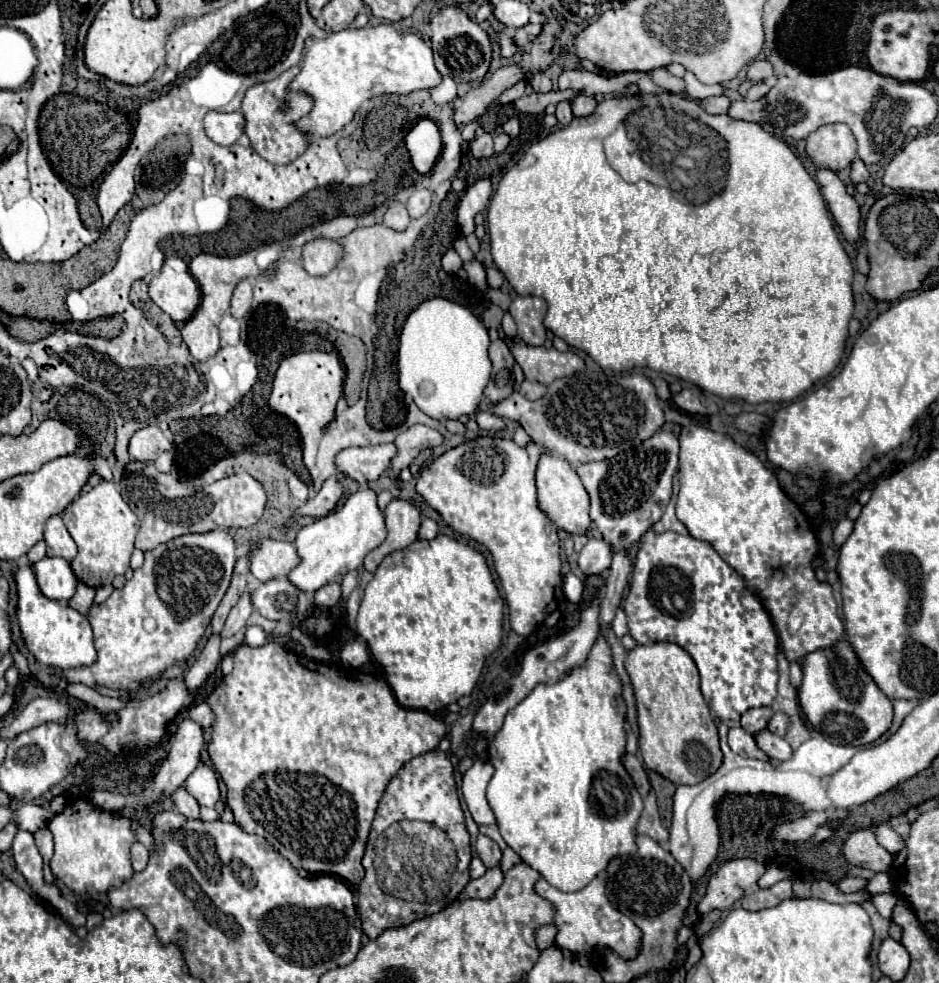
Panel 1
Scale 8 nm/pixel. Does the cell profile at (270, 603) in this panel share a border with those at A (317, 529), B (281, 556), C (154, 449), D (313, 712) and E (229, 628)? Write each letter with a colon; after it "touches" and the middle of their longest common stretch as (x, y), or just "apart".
A: touches (296, 587)
B: touches (270, 579)
C: apart
D: apart
E: touches (250, 599)

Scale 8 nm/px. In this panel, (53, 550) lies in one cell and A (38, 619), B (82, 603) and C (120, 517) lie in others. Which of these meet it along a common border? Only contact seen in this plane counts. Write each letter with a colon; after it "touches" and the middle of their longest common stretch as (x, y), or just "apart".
A: apart
B: apart
C: touches (70, 536)

